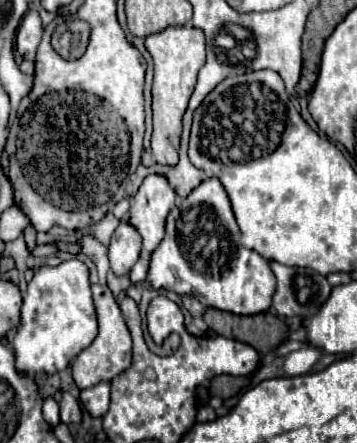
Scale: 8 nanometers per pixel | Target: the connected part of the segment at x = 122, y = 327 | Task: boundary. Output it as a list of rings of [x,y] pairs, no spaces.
[[[93,284],[91,292],[93,292],[95,310],[97,310],[99,334],[91,342],[91,346],[87,346],[73,362],[73,378],[81,390],[91,388],[99,382],[111,382],[115,376],[123,374],[131,366],[131,336],[129,336],[129,330],[127,330],[127,324],[123,320],[117,300],[113,298],[113,294],[107,286]]]

